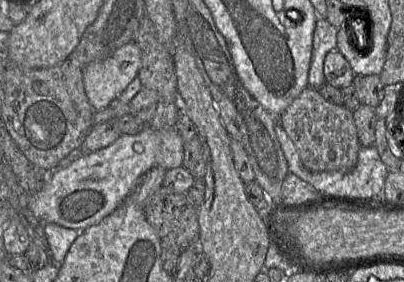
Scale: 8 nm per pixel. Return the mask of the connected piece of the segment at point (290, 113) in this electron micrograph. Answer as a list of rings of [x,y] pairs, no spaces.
[[[306,87],[277,118],[308,170],[348,172],[355,167],[361,144],[353,112],[343,105],[332,104],[318,90]]]

